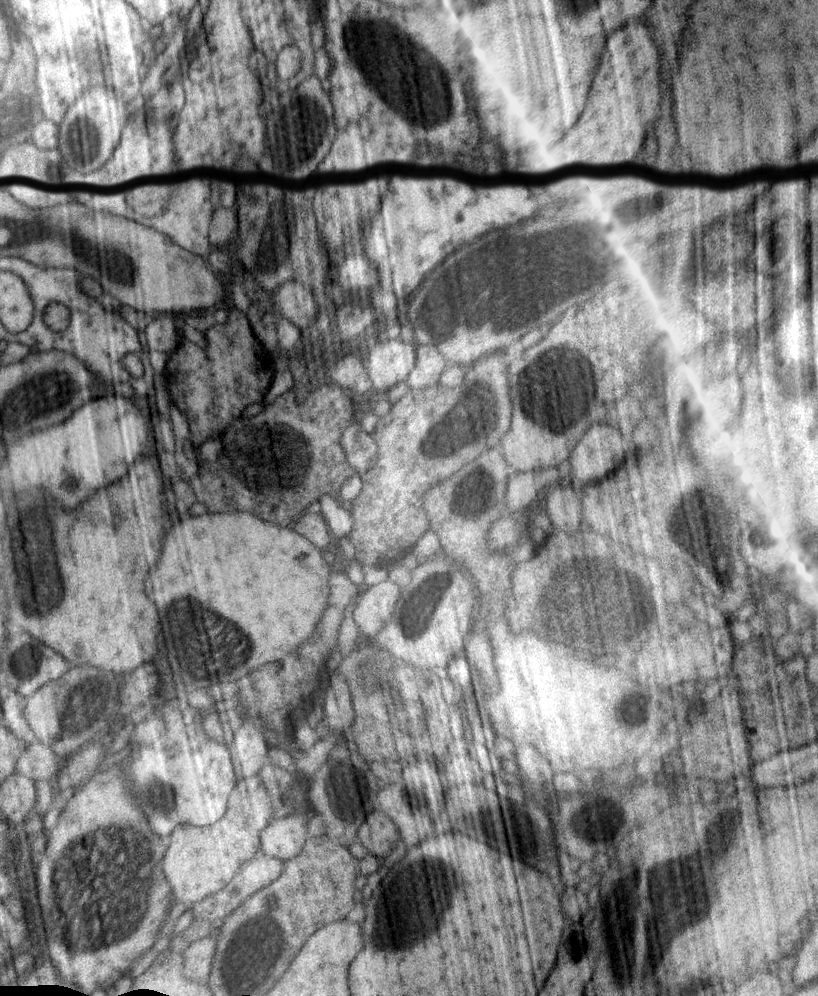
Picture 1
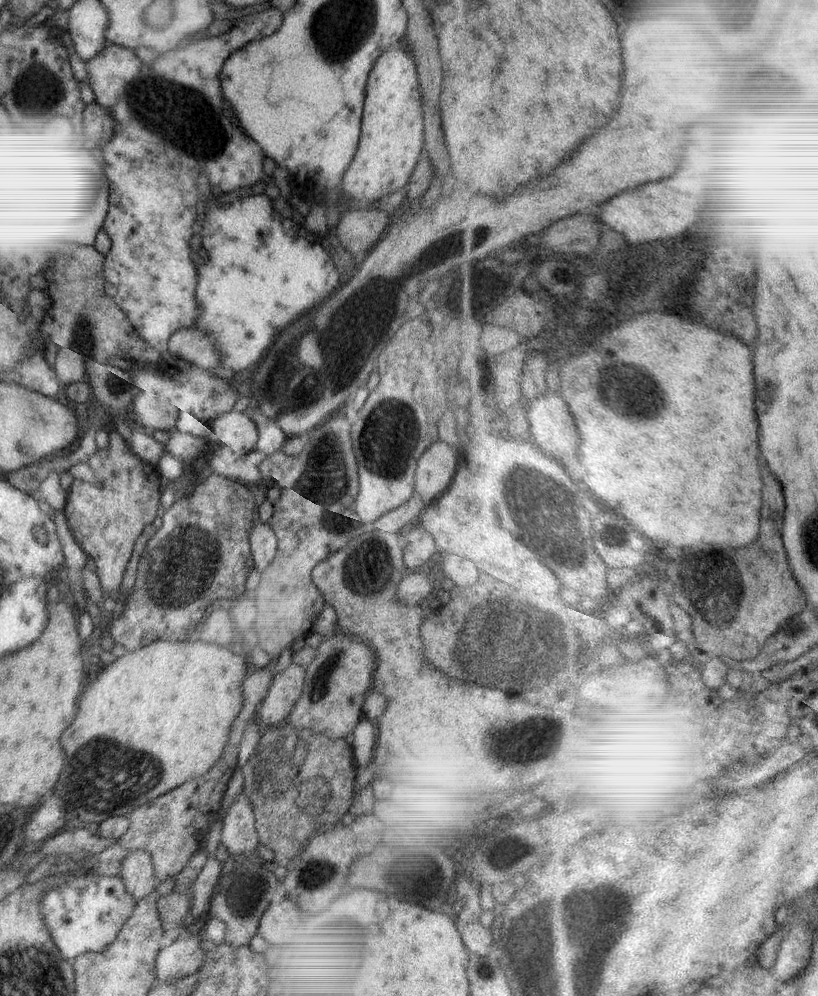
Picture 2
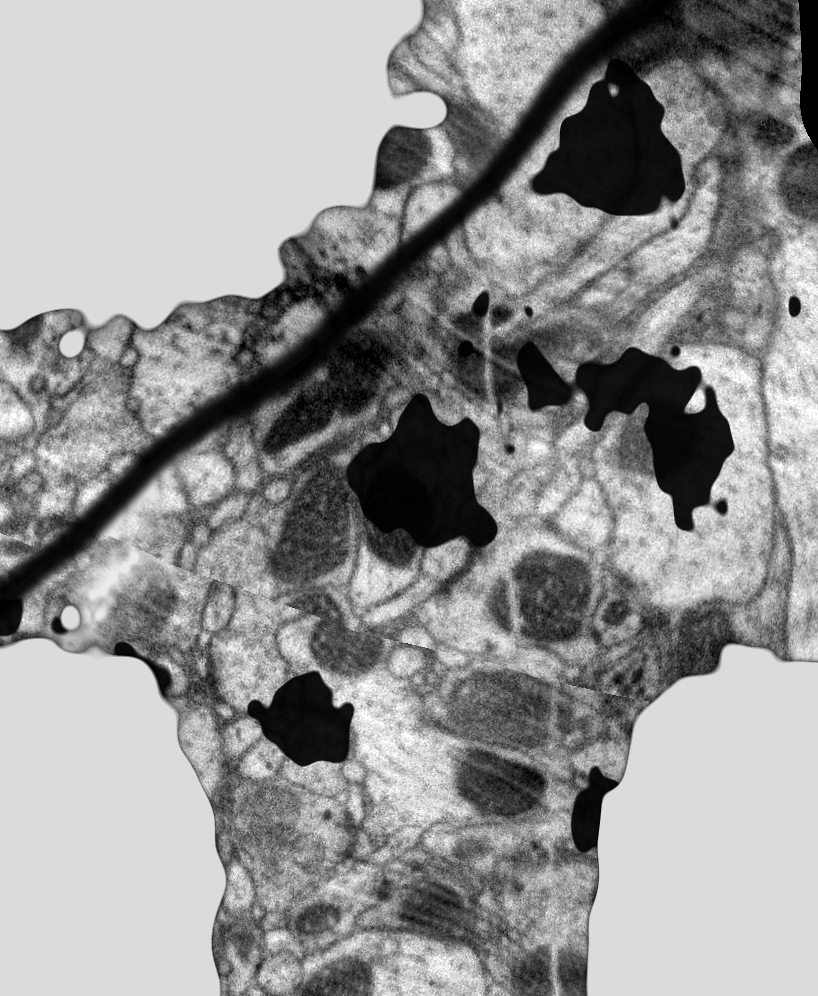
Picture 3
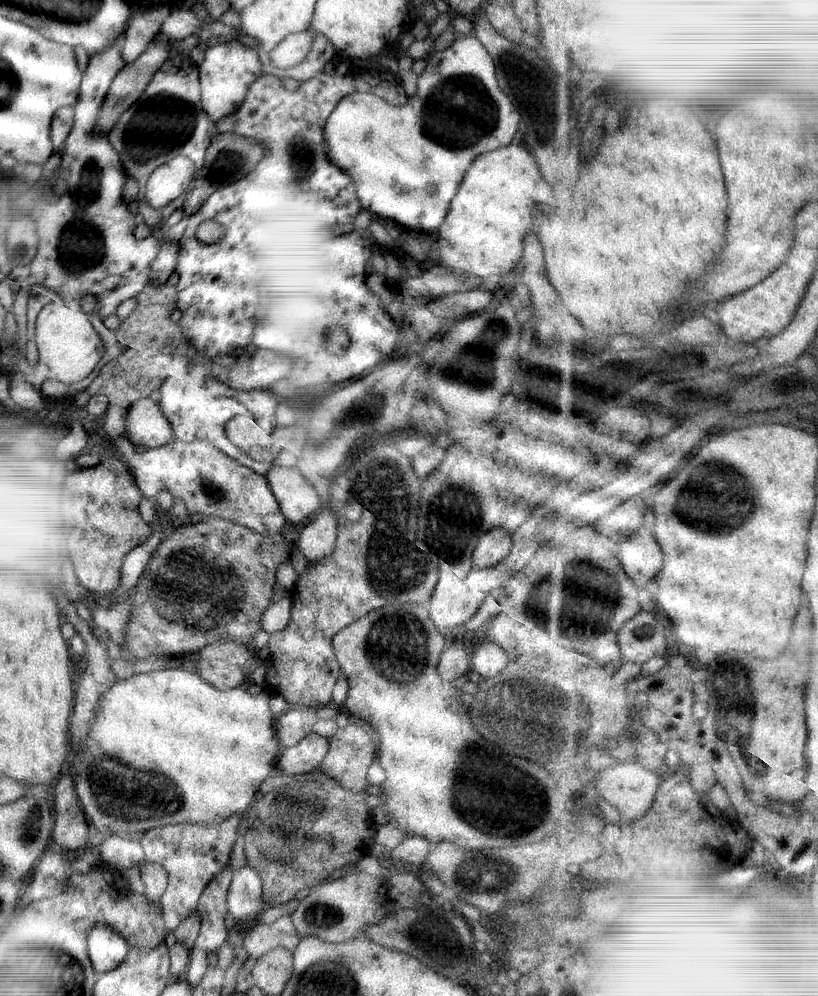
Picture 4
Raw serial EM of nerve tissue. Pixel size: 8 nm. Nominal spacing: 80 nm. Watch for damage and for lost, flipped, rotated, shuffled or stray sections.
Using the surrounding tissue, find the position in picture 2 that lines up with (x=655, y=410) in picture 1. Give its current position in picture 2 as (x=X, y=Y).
(x=463, y=416)

